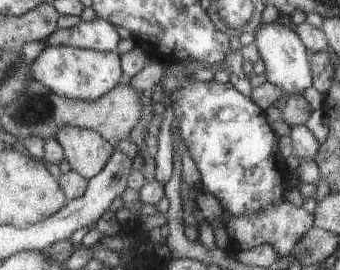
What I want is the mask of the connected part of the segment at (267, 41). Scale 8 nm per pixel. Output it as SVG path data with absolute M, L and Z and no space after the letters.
M277 23L267 25L260 32L259 37L255 38L255 43L265 63L268 82L286 92L287 96L302 94L305 89L314 86L311 54L292 26L285 28L280 27Z

